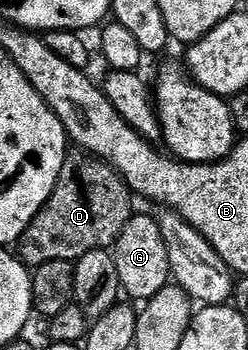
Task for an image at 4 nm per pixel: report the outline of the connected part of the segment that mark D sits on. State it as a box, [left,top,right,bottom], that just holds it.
[18,151,132,266]

